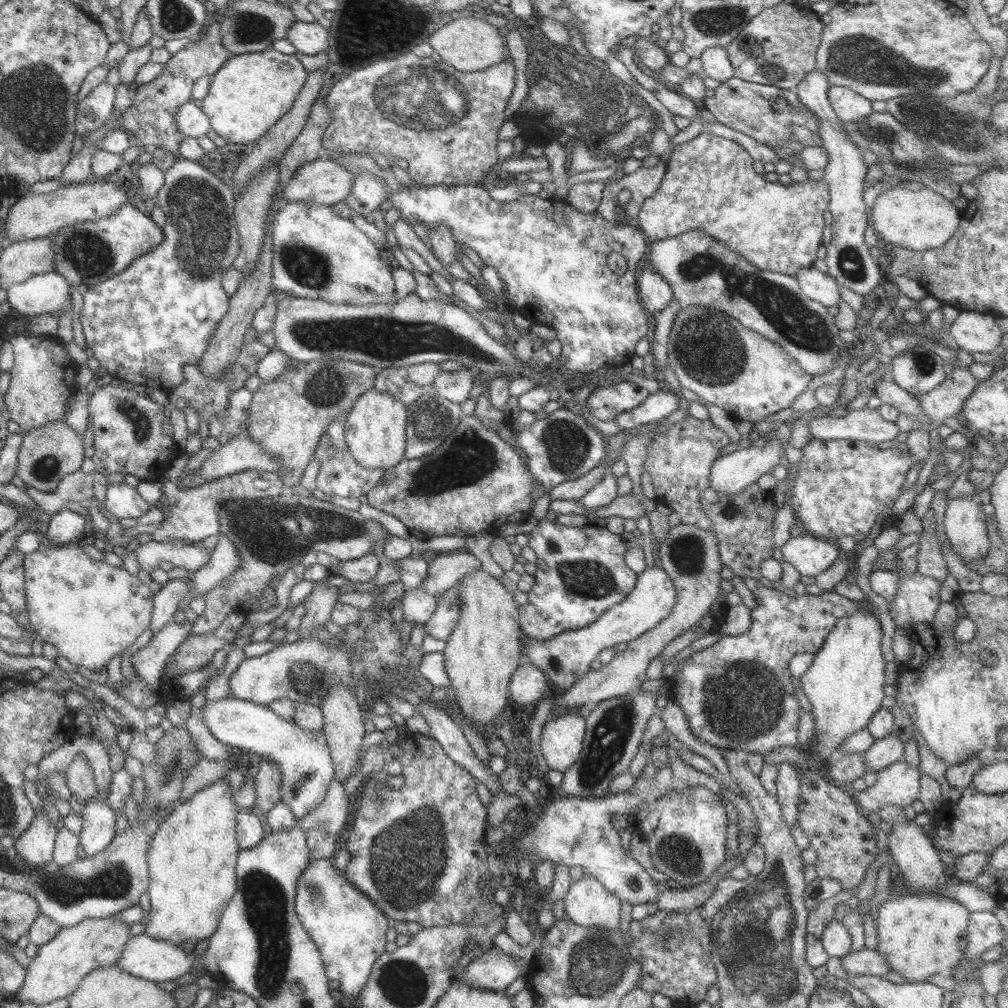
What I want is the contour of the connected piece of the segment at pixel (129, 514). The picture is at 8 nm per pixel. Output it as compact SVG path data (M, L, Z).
M108 482L104 504L109 514L118 520L140 518L152 508L140 498L135 488L124 482Z

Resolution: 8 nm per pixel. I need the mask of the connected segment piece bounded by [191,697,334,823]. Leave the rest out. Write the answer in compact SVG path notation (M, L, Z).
M233 697L205 700L201 707L201 718L191 722L203 724L217 742L233 747L238 756L273 762L281 775L279 801L292 812L296 823L321 802L334 778L333 765L322 733L305 732L297 728L293 720L283 720L263 705Z

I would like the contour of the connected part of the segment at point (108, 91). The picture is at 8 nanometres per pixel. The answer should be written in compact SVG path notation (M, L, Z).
M101 82L83 100L76 102L76 118L86 134L96 130L110 118L113 108L114 87Z

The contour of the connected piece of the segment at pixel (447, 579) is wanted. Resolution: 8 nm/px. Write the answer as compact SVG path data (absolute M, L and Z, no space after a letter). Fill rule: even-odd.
M467 550L440 554L428 563L425 580L417 587L431 596L439 596L441 592L459 582L461 577L479 569L480 563L473 555L468 554Z

